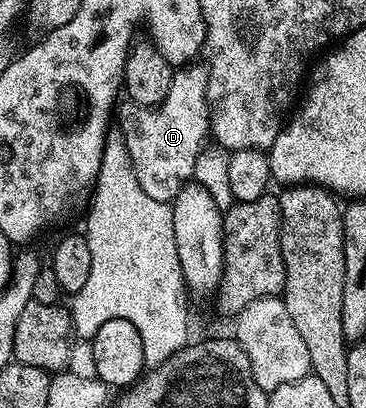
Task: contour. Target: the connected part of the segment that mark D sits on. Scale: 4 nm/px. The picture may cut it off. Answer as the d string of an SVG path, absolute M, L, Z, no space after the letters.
M180 66L173 77L173 85L169 85L165 101L155 107L142 107L130 101L124 104L117 111L117 129L125 137L127 161L137 177L137 185L141 185L153 201L171 203L183 186L192 182L197 157L211 135L206 66Z

